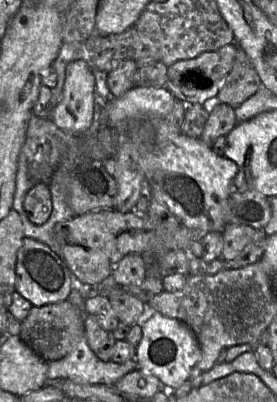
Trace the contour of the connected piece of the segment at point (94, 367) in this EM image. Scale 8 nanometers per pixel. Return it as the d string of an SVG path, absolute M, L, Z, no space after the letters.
M83 334L75 349L59 360L48 362L48 379L69 379L79 383L114 386L124 375L139 369L135 359L125 363L100 360Z

